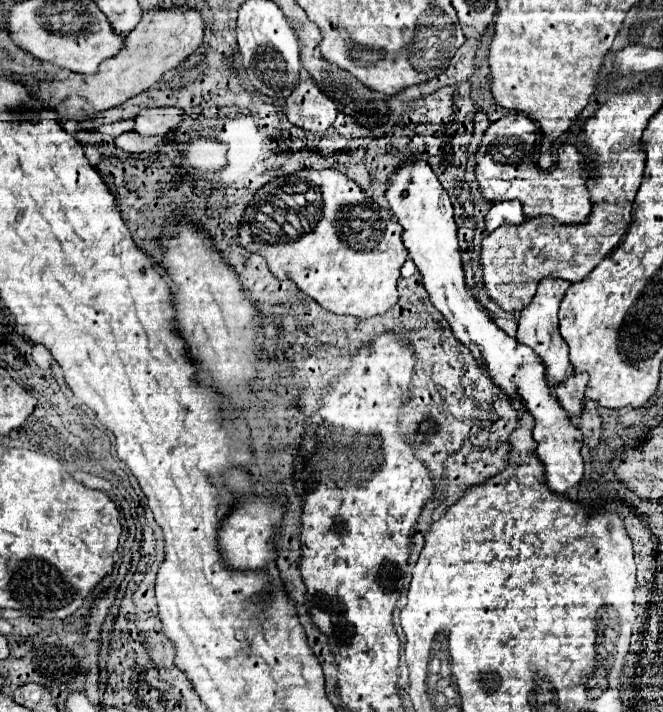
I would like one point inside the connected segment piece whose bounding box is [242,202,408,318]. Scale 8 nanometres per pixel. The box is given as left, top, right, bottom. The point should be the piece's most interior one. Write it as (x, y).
(350, 263)

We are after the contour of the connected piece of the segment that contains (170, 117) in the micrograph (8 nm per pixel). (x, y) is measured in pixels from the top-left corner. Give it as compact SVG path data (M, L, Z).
M146 108L136 116L134 130L142 136L164 136L170 130L178 128L182 114L174 108Z

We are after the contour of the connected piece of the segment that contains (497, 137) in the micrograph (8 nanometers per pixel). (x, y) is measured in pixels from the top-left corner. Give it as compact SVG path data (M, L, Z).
M502 116L500 120L492 122L488 130L482 136L482 142L476 152L476 182L480 186L480 194L490 200L490 202L500 202L500 200L514 200L518 198L522 202L522 210L526 216L552 216L558 222L586 222L590 214L590 196L584 184L584 168L586 168L586 156L576 150L576 162L568 162L568 170L542 170L536 164L538 158L538 146L540 146L540 130L538 126L526 118L526 116Z

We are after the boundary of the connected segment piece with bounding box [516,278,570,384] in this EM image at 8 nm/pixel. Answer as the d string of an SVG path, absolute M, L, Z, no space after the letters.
M544 278L538 284L536 296L532 298L532 302L522 310L520 320L518 320L518 332L516 332L516 342L518 344L526 344L530 346L542 360L544 368L546 368L546 378L548 384L560 384L568 378L568 344L564 344L564 338L560 336L560 328L558 328L558 306L560 300L564 298L564 292L568 290L570 282L560 280L560 278Z

